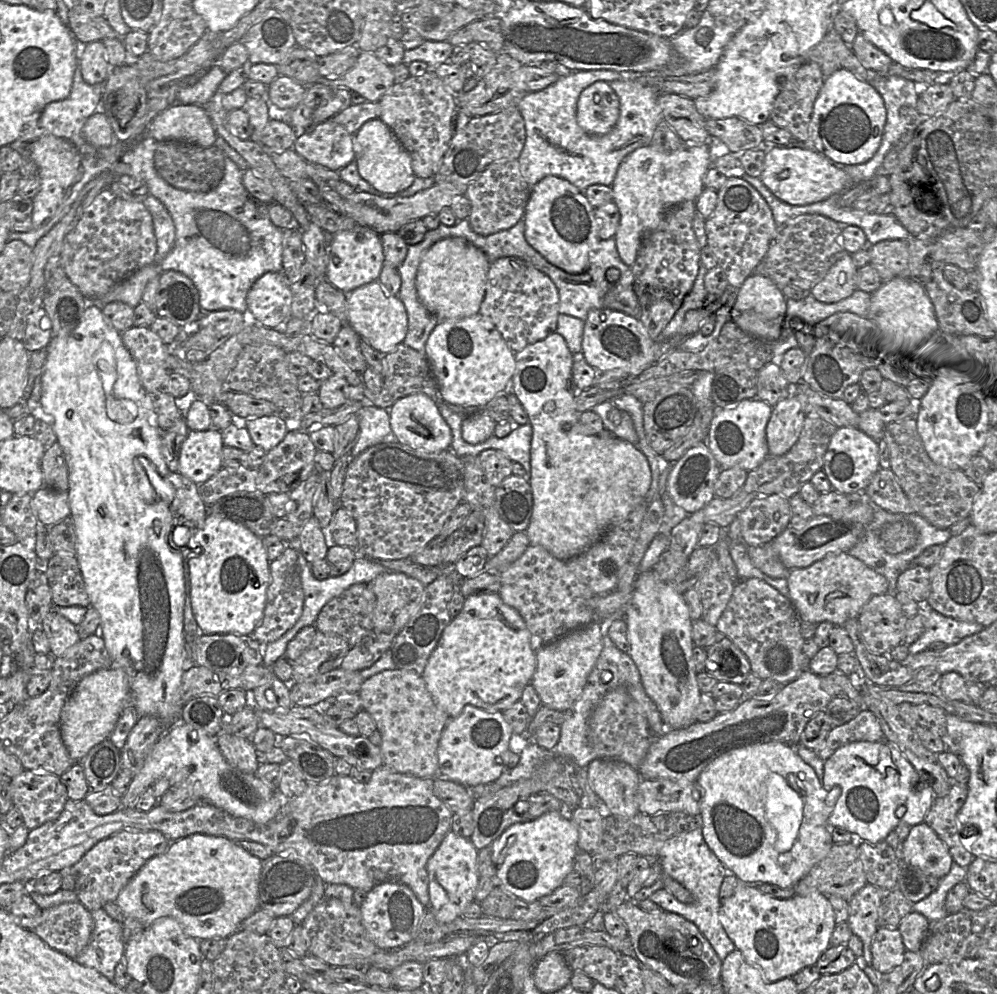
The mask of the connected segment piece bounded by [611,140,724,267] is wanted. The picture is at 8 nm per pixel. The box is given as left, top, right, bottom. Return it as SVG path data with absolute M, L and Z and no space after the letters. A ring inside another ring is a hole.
M716 140L711 145L686 141L680 149L669 154L649 145L636 149L624 159L611 186L613 202L620 212L620 222L614 238L624 263L632 267L643 237L658 227L666 211L682 202L697 200L705 188L704 176L719 151L724 149Z

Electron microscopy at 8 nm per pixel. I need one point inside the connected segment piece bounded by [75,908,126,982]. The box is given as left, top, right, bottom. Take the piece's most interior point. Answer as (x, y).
(106, 947)

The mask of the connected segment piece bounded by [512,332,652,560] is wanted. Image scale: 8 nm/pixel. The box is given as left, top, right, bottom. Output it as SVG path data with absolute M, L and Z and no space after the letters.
M554 332L515 353L512 393L524 406L533 434L530 449L532 513L525 534L530 545L539 545L560 560L571 559L594 545L611 527L623 522L632 510L645 502L650 489L651 469L635 445L616 436L591 435L580 422L575 406L577 388L572 379L573 353L563 336Z

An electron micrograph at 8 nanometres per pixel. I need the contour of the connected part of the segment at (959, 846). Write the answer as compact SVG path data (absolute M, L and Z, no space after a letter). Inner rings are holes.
M953 783L948 794L933 801L924 823L929 825L946 844L953 862L967 868L975 858L962 842L957 814L965 803L968 787L965 784Z

